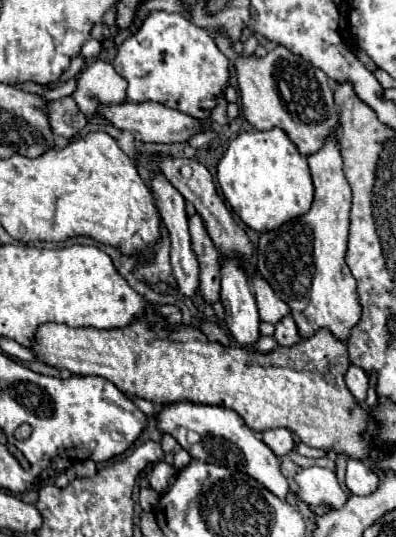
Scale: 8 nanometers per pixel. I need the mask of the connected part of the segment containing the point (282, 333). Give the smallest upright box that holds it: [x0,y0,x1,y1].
[275,314,301,346]

